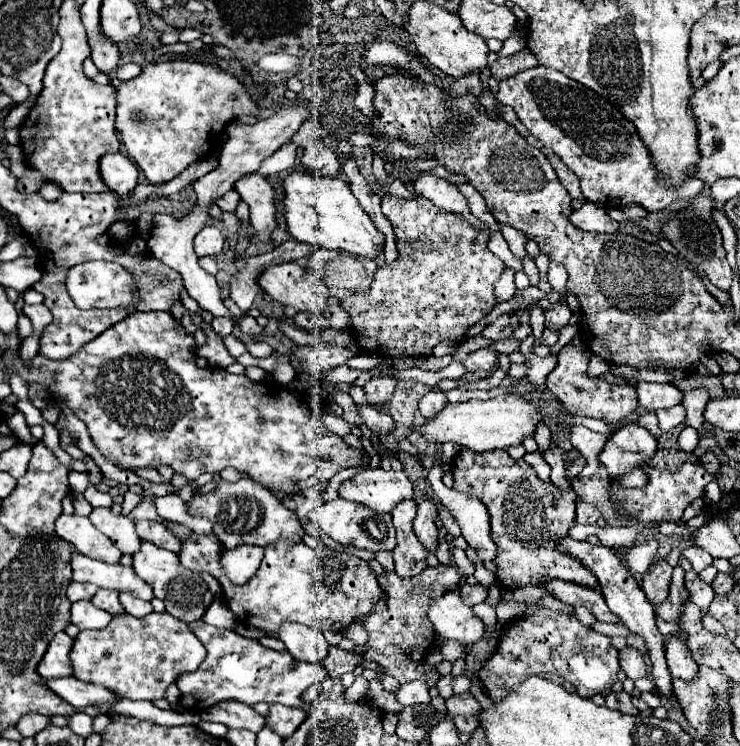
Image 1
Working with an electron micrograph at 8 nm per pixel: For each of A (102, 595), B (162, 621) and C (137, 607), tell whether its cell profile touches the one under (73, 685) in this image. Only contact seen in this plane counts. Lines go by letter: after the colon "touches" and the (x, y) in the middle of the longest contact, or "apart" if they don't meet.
A: apart
B: touches (95, 684)
C: apart

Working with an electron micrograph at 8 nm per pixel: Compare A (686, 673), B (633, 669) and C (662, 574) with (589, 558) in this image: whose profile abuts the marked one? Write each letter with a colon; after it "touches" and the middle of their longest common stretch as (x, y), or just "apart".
A: touches (666, 659)
B: touches (647, 665)
C: touches (645, 595)

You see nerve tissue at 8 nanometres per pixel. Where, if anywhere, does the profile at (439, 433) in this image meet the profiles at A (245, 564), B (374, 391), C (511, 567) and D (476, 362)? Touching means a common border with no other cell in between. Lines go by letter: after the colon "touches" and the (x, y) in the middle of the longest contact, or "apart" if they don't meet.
A: apart
B: apart
C: touches (483, 452)
D: apart

